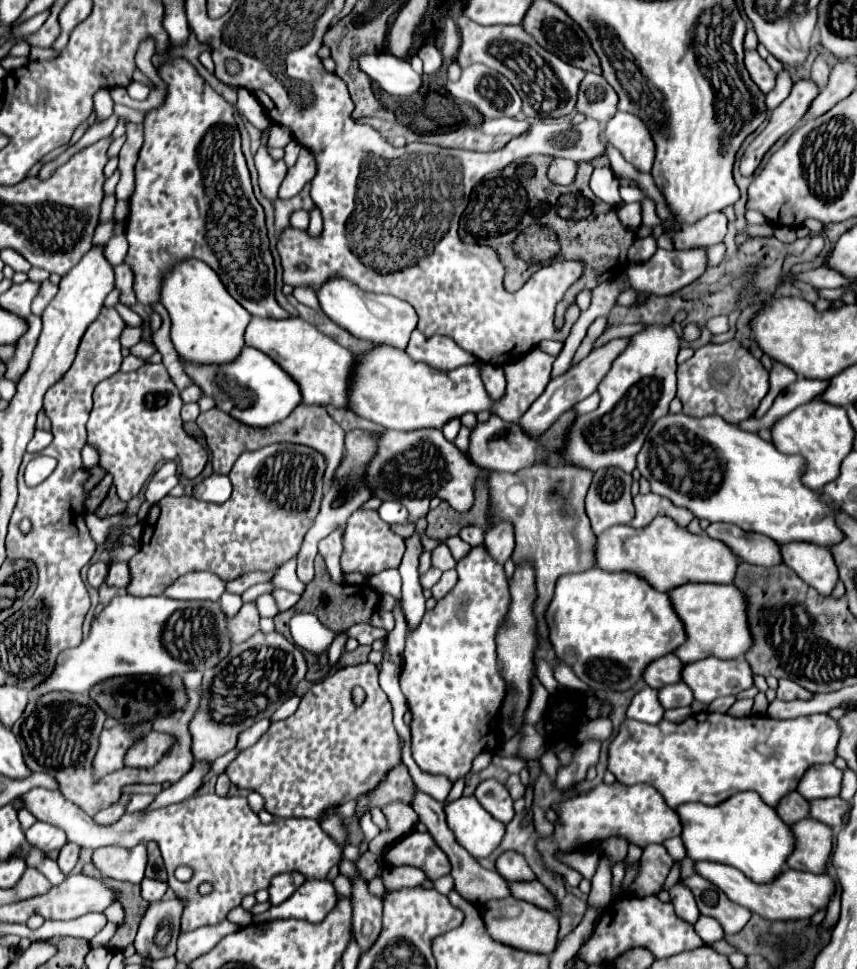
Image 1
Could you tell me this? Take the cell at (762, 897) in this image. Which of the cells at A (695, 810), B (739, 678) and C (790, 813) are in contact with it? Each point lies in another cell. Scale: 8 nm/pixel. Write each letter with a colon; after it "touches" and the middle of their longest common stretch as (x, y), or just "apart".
A: touches (741, 871)
B: apart
C: apart

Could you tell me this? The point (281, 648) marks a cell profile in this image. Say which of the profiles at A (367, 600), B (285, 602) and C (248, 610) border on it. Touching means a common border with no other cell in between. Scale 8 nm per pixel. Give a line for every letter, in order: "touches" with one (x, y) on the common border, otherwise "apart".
A: touches (282, 635)
B: apart
C: touches (248, 638)

